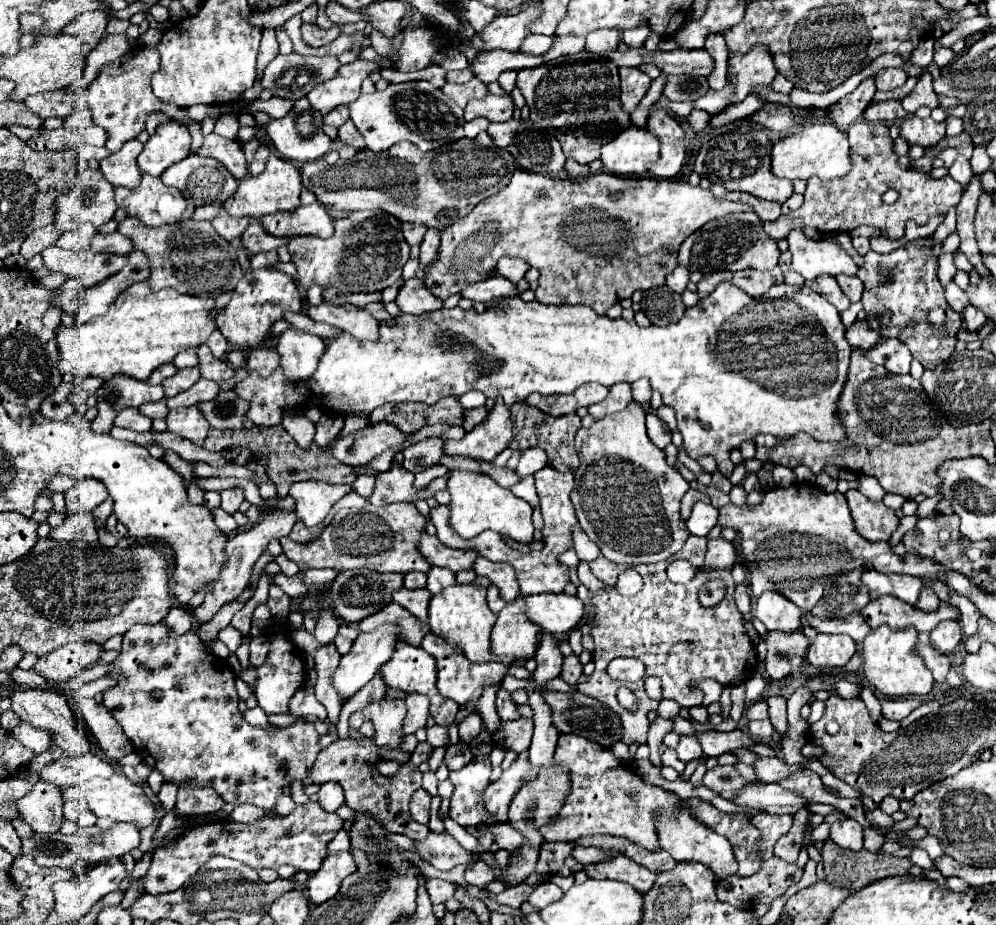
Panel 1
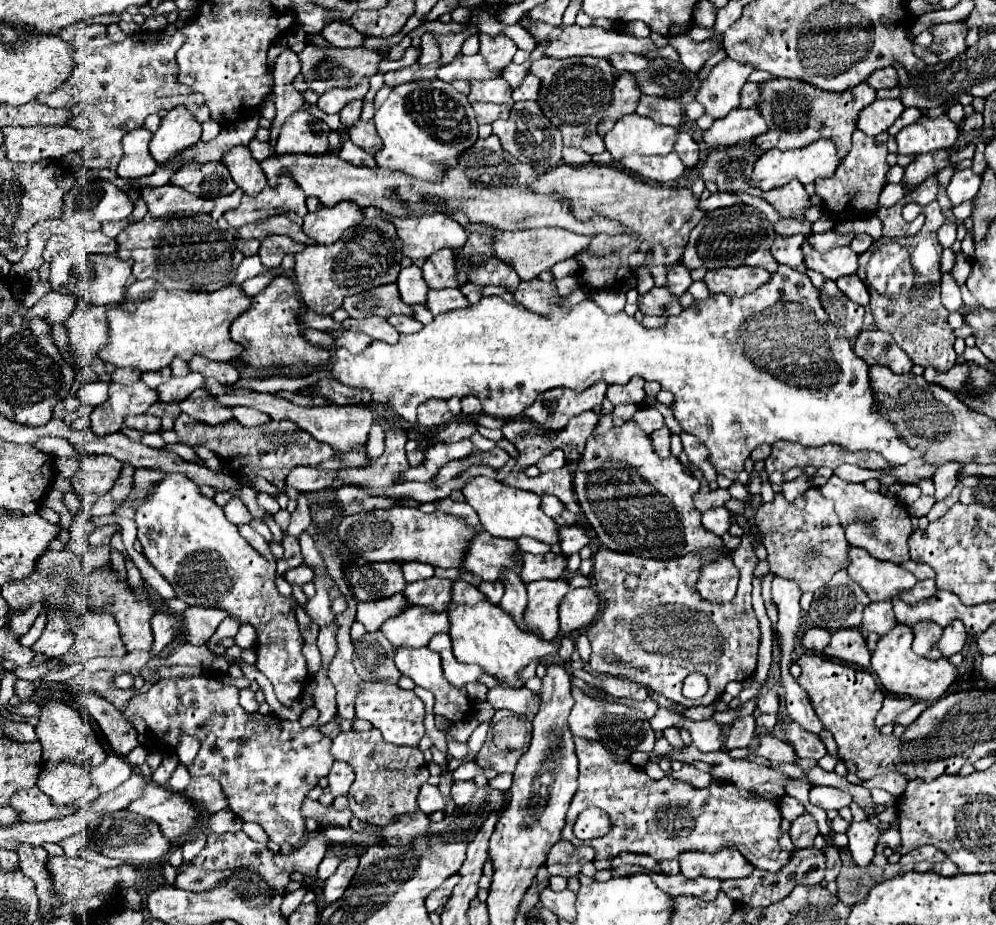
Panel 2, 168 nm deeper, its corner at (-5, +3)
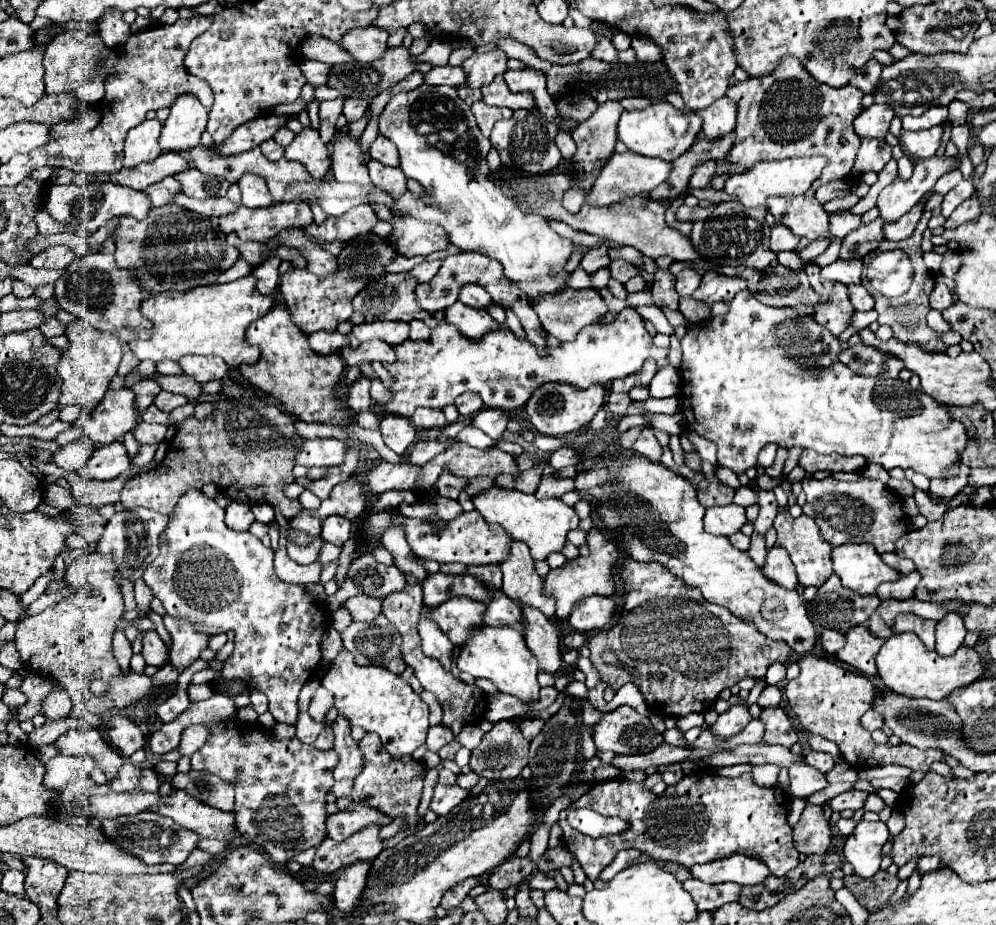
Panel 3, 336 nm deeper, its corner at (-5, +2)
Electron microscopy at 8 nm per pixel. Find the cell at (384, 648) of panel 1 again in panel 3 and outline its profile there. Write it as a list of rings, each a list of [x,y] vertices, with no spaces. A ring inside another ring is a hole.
[[[451,597],[449,601],[433,607],[427,613],[427,619],[437,623],[439,629],[455,645],[463,645],[463,637],[467,637],[467,629],[471,629],[471,625],[483,625],[481,613],[483,613],[483,603],[465,597]]]

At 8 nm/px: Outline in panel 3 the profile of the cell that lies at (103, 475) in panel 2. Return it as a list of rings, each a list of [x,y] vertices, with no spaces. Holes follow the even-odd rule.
[[[111,443],[111,445],[95,449],[95,453],[91,455],[87,467],[79,473],[79,477],[109,481],[121,475],[129,467],[131,467],[131,459],[127,457],[127,451],[123,449],[123,445]]]

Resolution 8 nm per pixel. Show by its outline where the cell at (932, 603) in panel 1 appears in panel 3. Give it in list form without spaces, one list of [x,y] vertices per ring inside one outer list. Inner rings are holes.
[[[919,573],[903,575],[903,577],[901,577],[899,581],[895,581],[895,583],[881,585],[881,587],[877,589],[877,595],[879,595],[881,599],[899,599],[899,601],[911,599],[911,597],[915,597],[915,589],[917,589],[919,581],[921,581]]]

